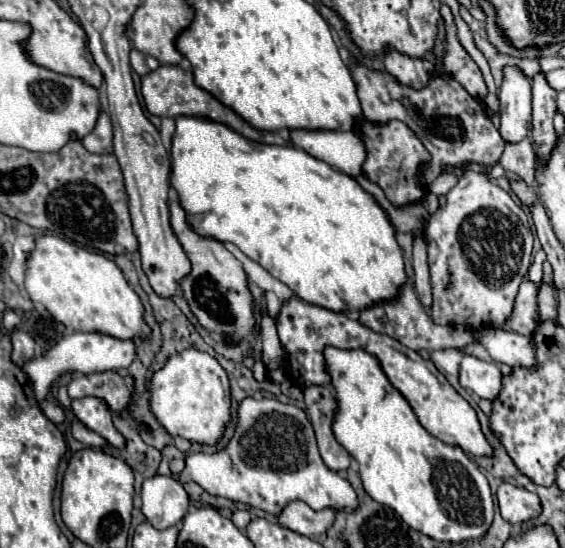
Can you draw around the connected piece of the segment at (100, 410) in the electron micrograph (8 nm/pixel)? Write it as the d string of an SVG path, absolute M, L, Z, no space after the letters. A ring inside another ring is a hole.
M83 397L83 399L75 399L71 403L71 409L75 413L75 417L89 427L91 431L95 431L97 435L101 435L109 445L115 447L123 447L123 435L117 433L117 429L113 427L111 421L111 411L107 411L107 405L97 399L97 397ZM109 413L109 415L107 415Z

